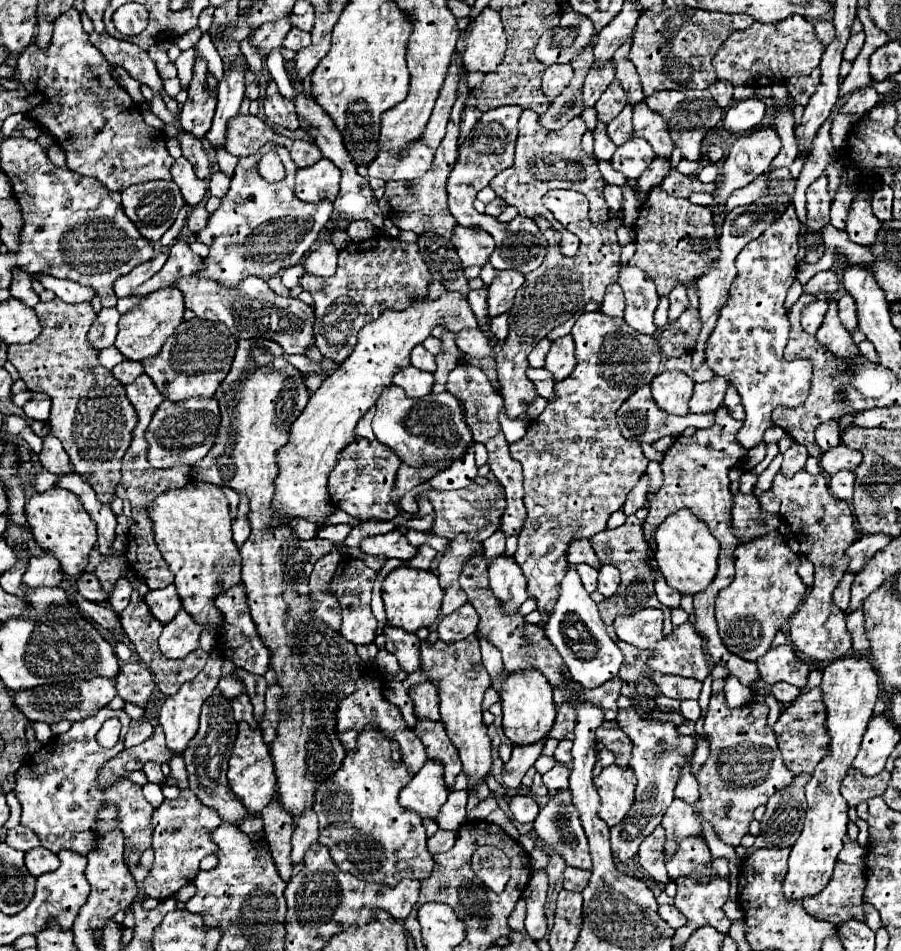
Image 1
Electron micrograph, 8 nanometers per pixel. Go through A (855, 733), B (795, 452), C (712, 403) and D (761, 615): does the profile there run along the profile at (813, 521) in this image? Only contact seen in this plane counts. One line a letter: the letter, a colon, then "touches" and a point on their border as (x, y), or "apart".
A: touches (840, 658)
B: touches (792, 474)
C: apart
D: touches (799, 605)

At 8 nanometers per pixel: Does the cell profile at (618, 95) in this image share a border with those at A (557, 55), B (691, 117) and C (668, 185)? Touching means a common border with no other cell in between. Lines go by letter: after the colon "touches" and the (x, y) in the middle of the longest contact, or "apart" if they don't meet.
A: apart
B: apart
C: apart

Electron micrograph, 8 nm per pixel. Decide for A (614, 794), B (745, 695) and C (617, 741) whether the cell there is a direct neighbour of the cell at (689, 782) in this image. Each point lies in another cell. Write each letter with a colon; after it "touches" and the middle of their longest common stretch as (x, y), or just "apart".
A: apart
B: apart
C: apart

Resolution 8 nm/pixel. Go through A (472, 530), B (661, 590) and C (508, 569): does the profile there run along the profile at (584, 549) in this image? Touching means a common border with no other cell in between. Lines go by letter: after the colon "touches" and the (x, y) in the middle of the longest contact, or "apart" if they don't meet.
A: apart
B: apart
C: apart

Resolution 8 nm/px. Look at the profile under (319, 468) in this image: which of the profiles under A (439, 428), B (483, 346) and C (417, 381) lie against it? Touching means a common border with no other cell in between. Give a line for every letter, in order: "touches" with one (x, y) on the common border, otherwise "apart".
A: touches (381, 392)
B: touches (467, 329)
C: touches (397, 371)

